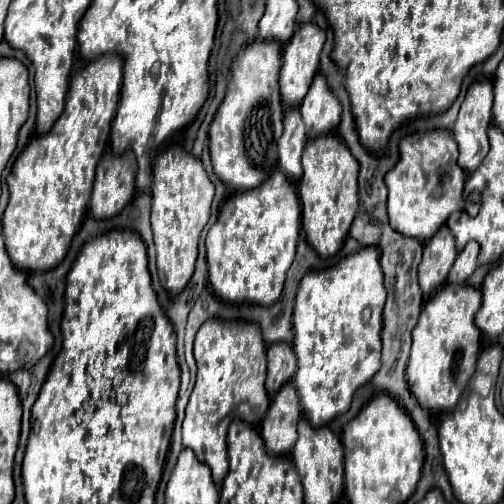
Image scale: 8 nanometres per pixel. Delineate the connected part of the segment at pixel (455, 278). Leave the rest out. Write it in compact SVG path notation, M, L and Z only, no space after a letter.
M471 241L467 243L467 247L457 255L453 269L449 271L449 283L465 283L467 277L473 275L475 267L477 267L477 243Z

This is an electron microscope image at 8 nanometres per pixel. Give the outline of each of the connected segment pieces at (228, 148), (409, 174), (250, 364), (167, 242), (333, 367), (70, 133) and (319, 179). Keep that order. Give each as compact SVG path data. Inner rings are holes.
M275 41L247 43L237 55L225 99L209 129L211 163L217 177L231 189L255 189L277 169L277 141L283 131L283 103L277 77L281 71L281 49Z
M429 131L423 135L405 137L399 145L401 161L387 171L385 183L389 189L387 213L389 223L395 231L419 241L429 241L433 233L447 221L453 211L463 207L463 185L465 173L457 165L457 145L453 135L447 131Z
M209 319L201 325L195 337L197 381L187 403L183 421L183 447L191 449L195 457L211 469L213 481L221 487L227 463L227 429L233 419L241 419L257 427L269 409L269 395L265 391L265 343L255 323Z
M169 147L167 151L157 155L153 165L151 225L157 247L159 281L171 299L175 299L193 277L199 253L199 235L211 215L213 191L215 187L209 181L201 159L193 157L181 147Z
M367 247L355 255L345 257L335 269L309 271L297 291L295 313L293 313L293 351L297 355L297 373L295 389L305 411L307 421L313 427L321 427L335 417L349 411L355 391L369 383L381 365L381 321L383 321L383 303L385 303L385 285L383 271L379 265L379 249ZM369 309L369 321L363 321L363 311Z
M105 55L103 59L89 61L71 79L65 111L55 121L53 129L31 139L17 157L7 177L11 195L3 213L5 245L17 269L49 271L67 255L71 239L87 213L95 169L107 147L111 123L119 105L121 79L121 57Z
M325 135L307 141L303 151L303 177L299 181L299 199L303 207L301 223L307 245L321 257L335 255L349 233L349 227L359 209L357 173L359 165L355 157L337 135Z

